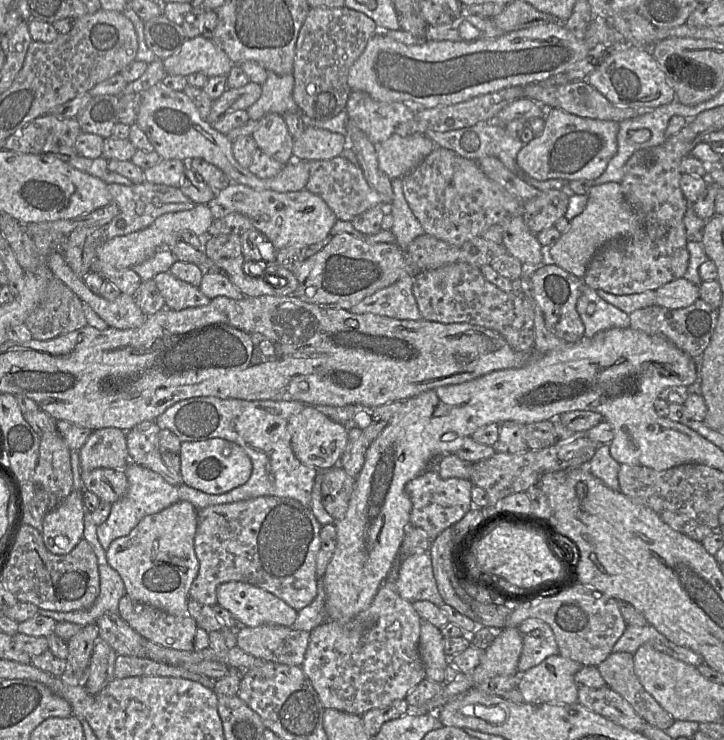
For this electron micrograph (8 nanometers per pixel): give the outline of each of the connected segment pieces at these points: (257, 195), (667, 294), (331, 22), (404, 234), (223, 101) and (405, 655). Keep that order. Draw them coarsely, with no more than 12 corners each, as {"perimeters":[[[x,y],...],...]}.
{"perimeters":[[[231,183],[214,219],[243,214],[277,249],[316,244],[338,220],[306,189]],[[685,278],[655,291],[655,305],[682,309],[699,298]],[[312,7],[296,42],[293,99],[325,121],[379,31],[347,7]],[[392,178],[395,243],[406,251],[425,232],[404,197],[401,178]],[[250,81],[227,88],[208,115],[213,124],[225,115],[247,110],[261,96]],[[385,581],[309,634],[325,709],[362,716],[425,679],[421,618]]]}

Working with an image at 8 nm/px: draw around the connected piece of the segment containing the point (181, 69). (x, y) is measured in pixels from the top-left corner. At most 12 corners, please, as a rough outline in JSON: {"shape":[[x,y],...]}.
{"shape":[[187,38],[168,75],[227,76],[235,64],[211,39]]}

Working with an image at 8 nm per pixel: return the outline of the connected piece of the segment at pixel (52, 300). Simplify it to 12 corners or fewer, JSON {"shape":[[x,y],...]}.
{"shape":[[52,275],[25,321],[46,341],[87,326],[82,300]]}

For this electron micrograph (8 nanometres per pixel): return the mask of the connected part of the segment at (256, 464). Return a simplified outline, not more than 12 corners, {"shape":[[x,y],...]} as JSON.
{"shape":[[194,397],[155,419],[182,442],[240,446],[249,480],[176,486],[197,510],[261,496],[310,507],[318,470],[292,450],[297,401]]}

